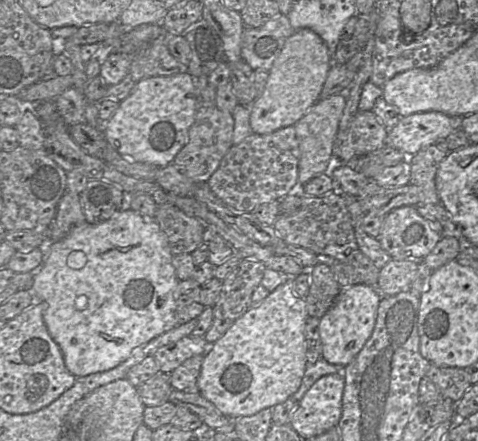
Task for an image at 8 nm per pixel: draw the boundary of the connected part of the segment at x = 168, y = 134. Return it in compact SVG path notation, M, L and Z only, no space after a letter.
M187 71L168 76L153 76L135 82L126 98L111 118L102 123L102 132L107 143L122 156L136 162L149 163L157 167L170 164L188 141L188 131L194 121L200 98L195 93L192 76Z

